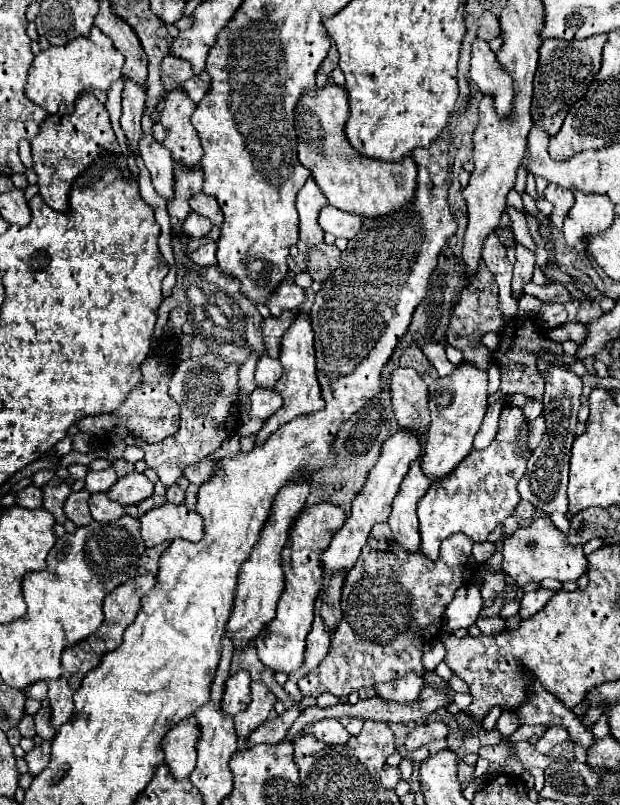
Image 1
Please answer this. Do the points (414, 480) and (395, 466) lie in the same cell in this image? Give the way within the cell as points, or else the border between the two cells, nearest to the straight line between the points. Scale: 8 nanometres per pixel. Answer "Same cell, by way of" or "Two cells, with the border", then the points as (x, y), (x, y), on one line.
Two cells, with the border (387, 522), (392, 511), (392, 502), (400, 489), (400, 484), (408, 473), (412, 462), (418, 459)

